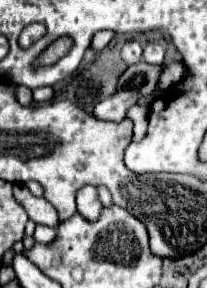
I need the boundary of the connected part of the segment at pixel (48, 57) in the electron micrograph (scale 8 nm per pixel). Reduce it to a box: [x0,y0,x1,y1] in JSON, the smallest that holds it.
[34,37,72,66]

